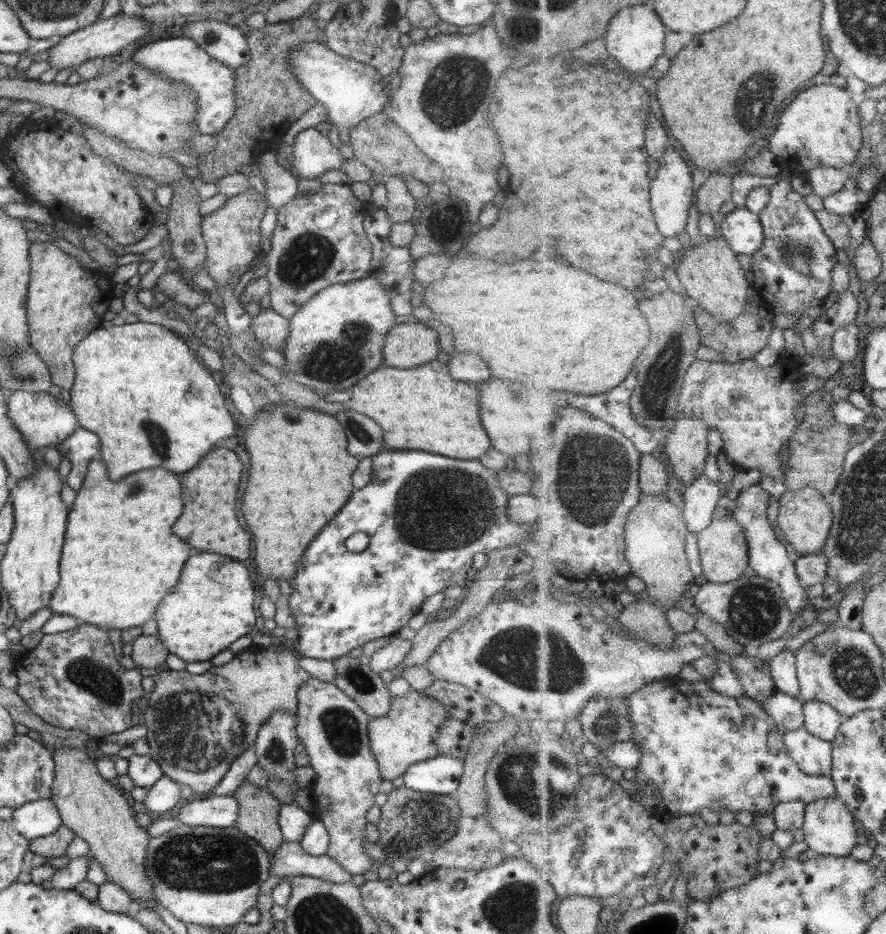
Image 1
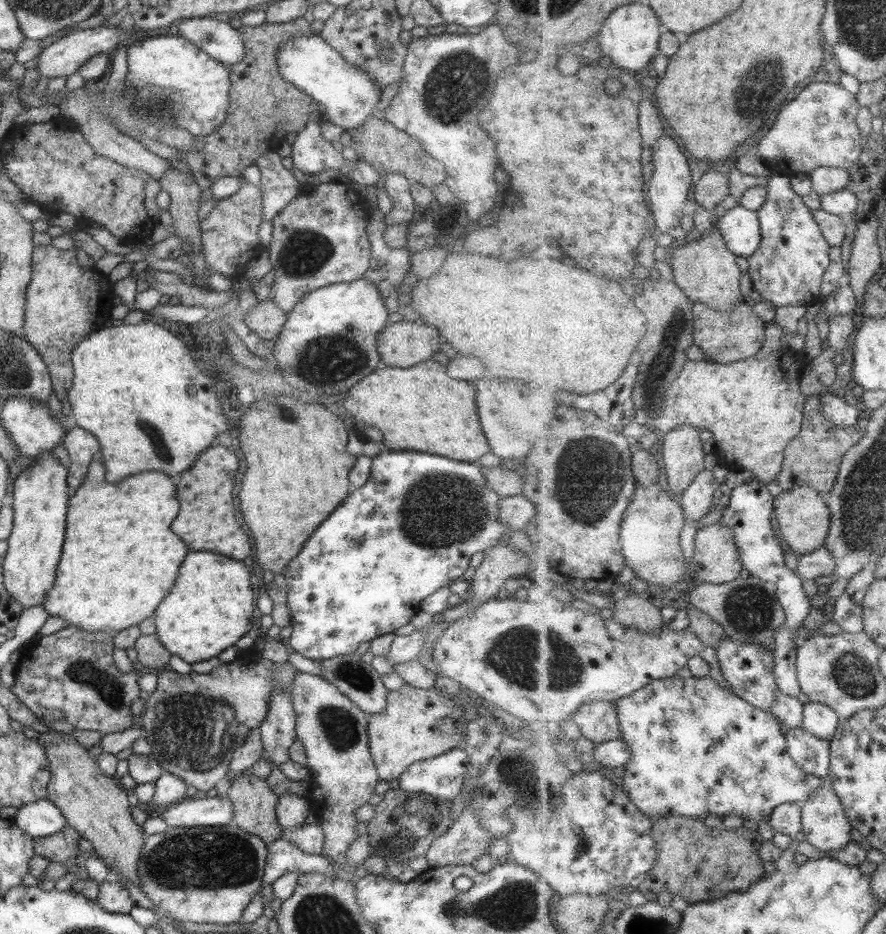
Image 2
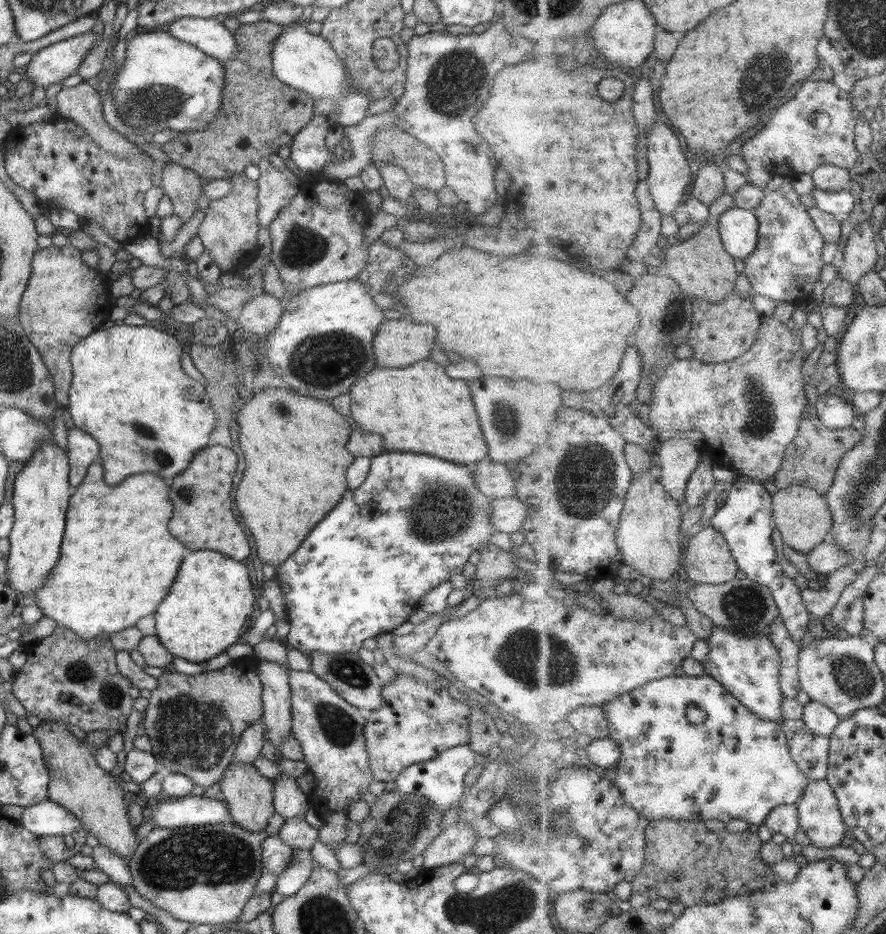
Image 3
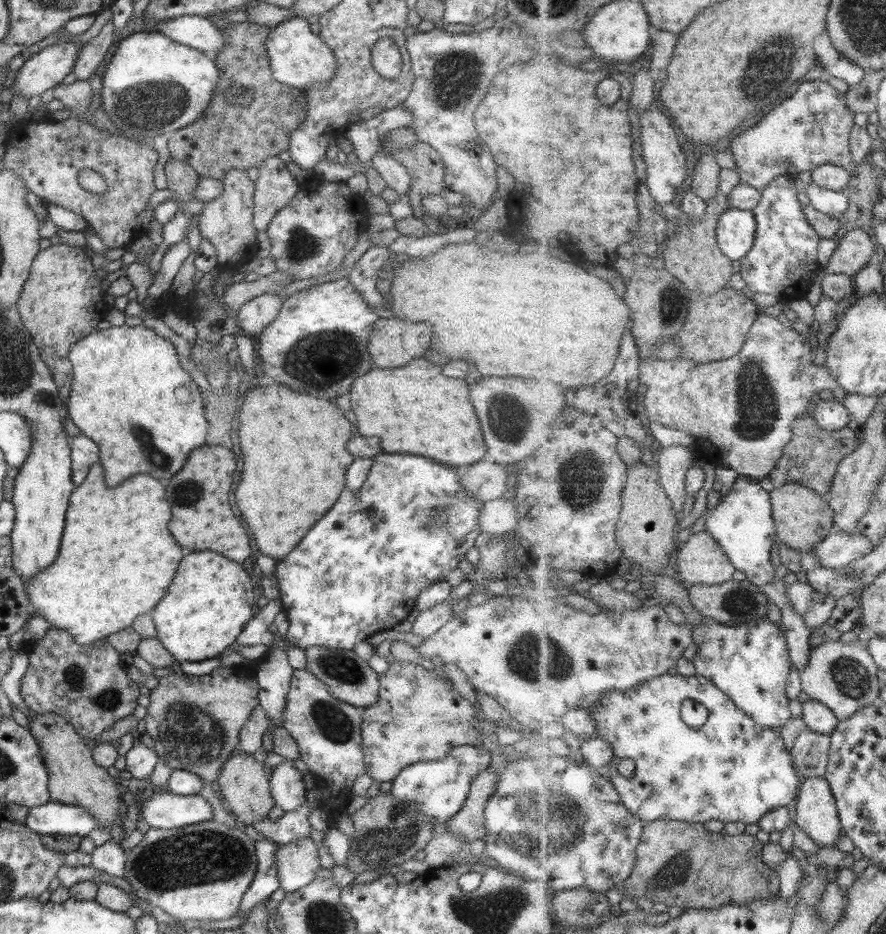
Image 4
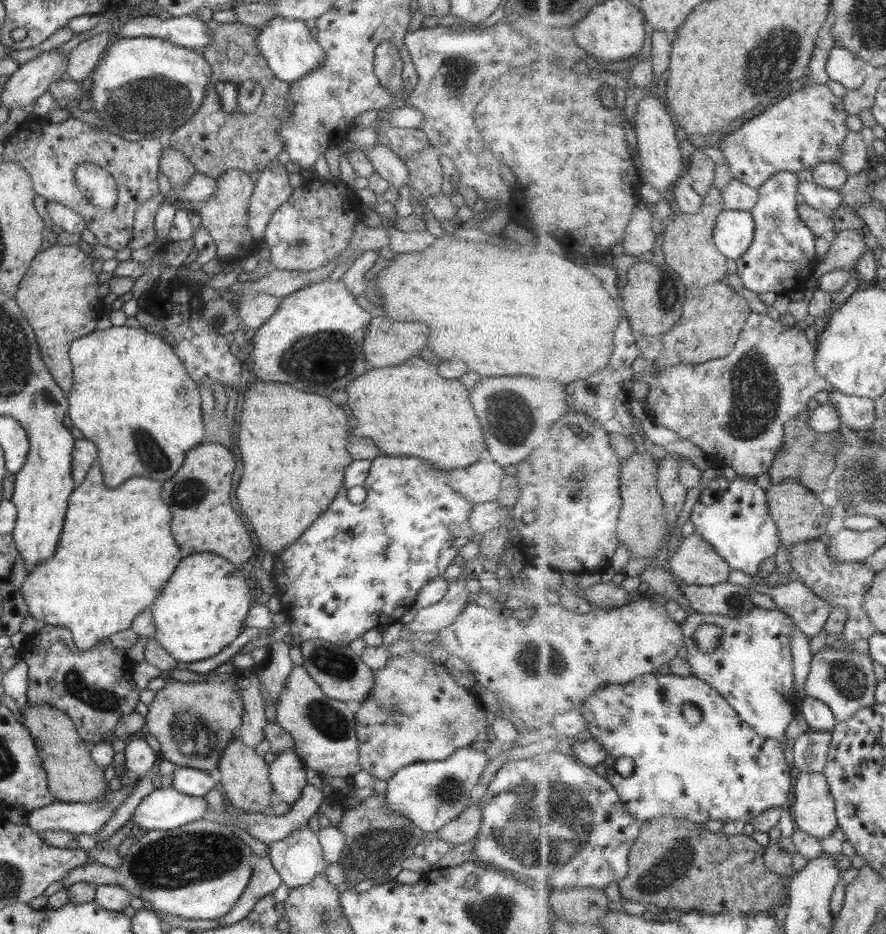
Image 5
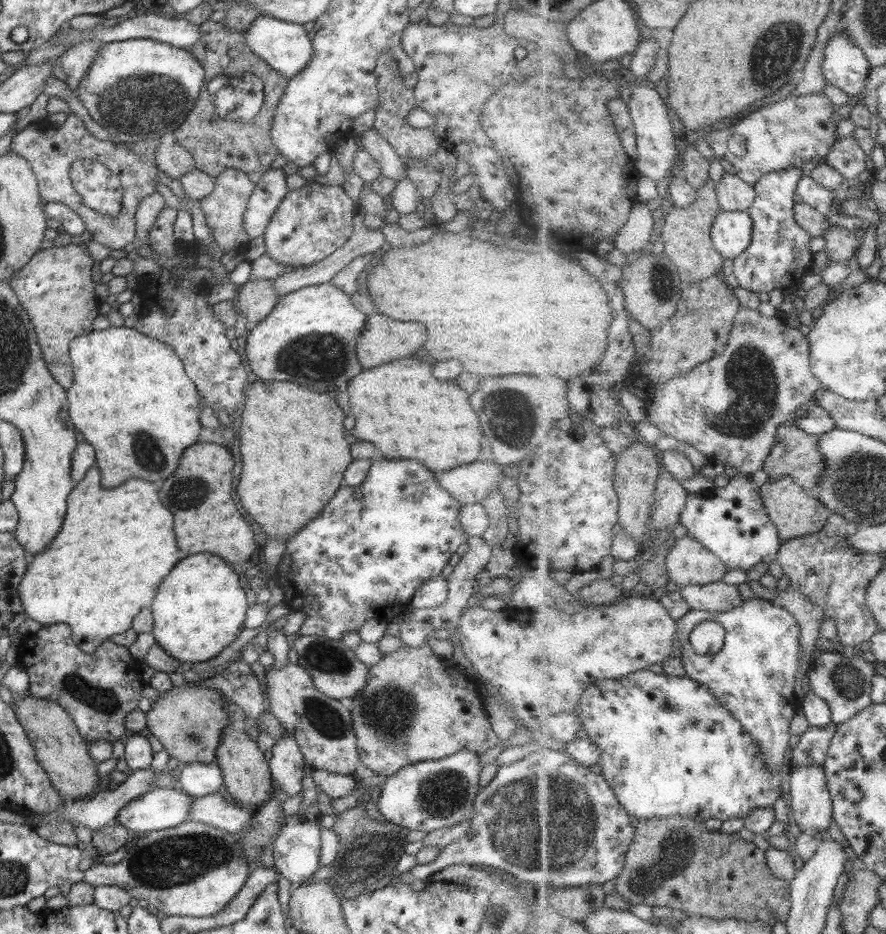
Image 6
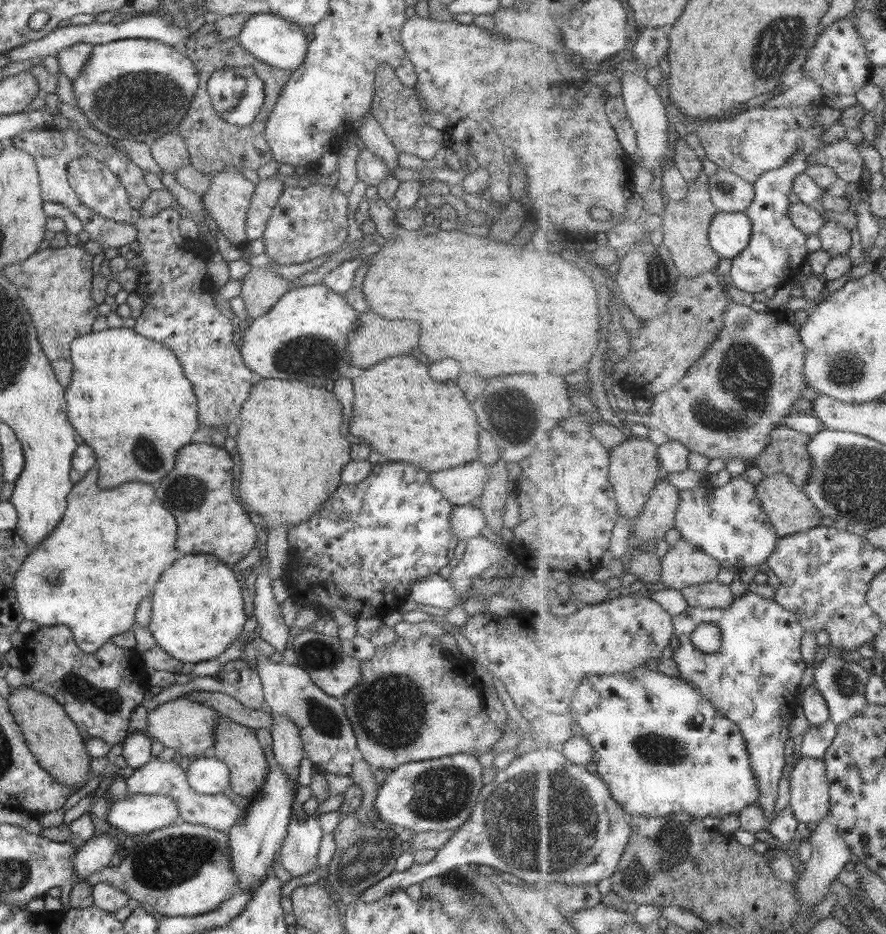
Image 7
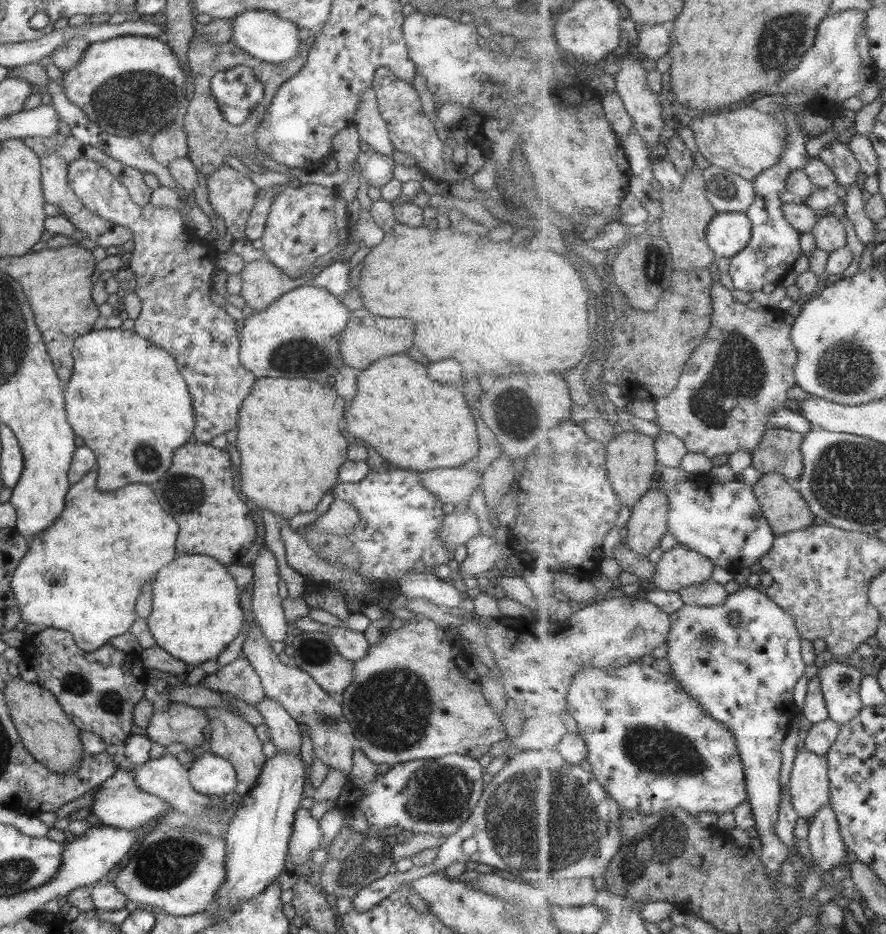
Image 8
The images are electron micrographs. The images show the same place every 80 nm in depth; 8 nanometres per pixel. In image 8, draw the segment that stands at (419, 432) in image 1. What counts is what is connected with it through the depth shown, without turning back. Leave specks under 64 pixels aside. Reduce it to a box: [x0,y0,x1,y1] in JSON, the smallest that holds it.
[345,353,478,472]

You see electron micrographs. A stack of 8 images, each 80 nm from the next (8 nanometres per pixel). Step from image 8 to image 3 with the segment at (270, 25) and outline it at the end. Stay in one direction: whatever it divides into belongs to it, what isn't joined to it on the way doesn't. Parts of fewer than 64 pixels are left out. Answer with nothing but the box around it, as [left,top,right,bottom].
[270,23,372,126]

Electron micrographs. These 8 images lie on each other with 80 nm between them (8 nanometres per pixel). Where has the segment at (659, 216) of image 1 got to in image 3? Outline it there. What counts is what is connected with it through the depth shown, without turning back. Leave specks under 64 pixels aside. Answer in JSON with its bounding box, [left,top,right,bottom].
[646,120,694,217]

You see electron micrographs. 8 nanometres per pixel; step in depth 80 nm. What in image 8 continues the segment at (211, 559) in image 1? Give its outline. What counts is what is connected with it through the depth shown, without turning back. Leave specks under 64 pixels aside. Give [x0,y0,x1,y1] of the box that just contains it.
[146,556,243,665]

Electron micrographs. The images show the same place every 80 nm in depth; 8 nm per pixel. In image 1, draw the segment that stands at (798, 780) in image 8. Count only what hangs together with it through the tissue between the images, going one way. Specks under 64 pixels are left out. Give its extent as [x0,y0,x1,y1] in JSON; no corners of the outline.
[803,798,863,856]

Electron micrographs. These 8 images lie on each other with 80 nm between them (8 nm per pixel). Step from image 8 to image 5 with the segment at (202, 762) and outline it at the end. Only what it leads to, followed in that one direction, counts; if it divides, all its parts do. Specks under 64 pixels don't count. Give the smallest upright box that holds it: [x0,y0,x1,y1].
[170,767,217,799]

